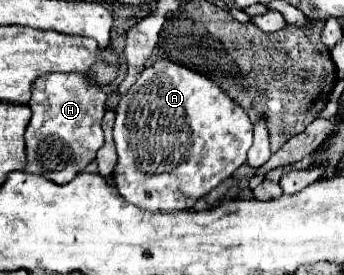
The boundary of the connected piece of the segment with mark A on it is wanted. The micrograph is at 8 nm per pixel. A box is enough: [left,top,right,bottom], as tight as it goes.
[113,59,253,211]

